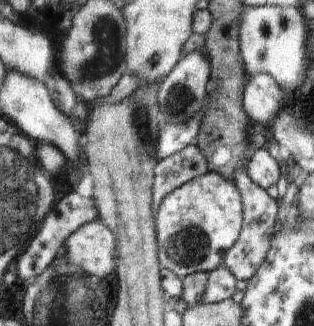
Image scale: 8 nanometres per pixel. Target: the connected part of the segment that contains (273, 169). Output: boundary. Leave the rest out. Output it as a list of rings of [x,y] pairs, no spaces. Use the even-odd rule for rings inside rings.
[[[264,145],[255,147],[255,153],[250,157],[244,169],[245,173],[250,177],[250,180],[261,189],[277,185],[281,176],[279,162],[268,153]]]

